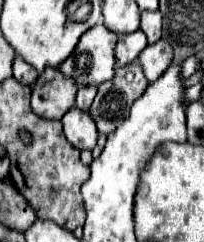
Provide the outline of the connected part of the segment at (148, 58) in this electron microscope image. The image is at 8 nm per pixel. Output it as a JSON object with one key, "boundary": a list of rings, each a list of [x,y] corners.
{"boundary":[[[159,40],[151,46],[147,46],[141,54],[139,54],[139,64],[145,72],[145,78],[149,82],[155,82],[171,64],[171,58],[173,58],[173,48],[165,42],[165,40]]]}

